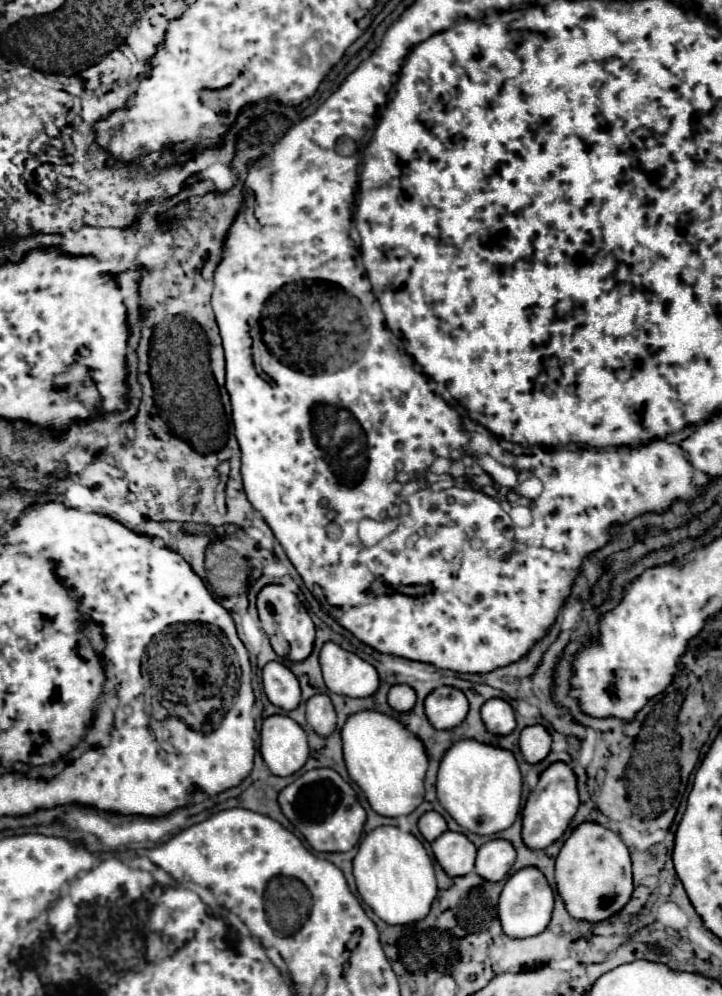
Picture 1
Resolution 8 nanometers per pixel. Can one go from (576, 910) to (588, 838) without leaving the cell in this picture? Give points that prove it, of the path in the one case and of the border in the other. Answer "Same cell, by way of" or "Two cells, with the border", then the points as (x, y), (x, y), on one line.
Same cell, by way of (582, 872)

